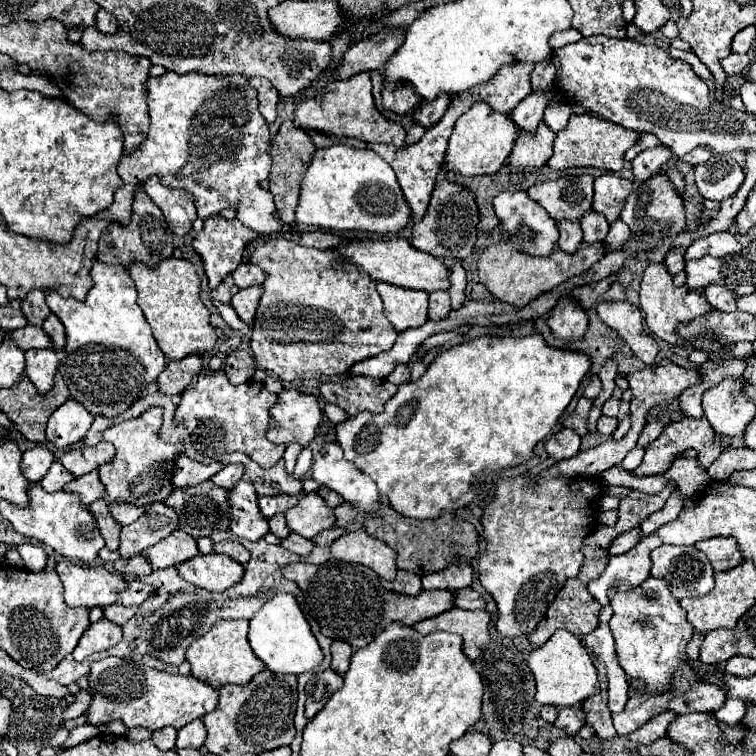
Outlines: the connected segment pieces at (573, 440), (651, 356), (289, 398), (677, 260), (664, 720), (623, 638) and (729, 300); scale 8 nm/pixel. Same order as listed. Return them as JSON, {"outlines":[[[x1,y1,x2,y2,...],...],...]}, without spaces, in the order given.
{"outlines":[[[561,428,545,442,545,452,559,462,575,456,579,452,579,446,581,446,581,436,575,430]],[[601,302,597,306,599,318,615,330,623,342,633,350,633,354,643,360,647,366,655,362,659,352,655,338,645,332,641,310,629,302]],[[281,390,277,396,279,400,271,408,271,418,275,424,269,428,267,438,283,446,293,442,309,446,323,418,317,400,301,394,299,390]],[[671,248,663,260,663,264,667,266,669,272,673,272,673,276,677,276,683,268,685,268,685,248]],[[661,712,657,716,653,716,651,720,647,720,639,730,629,734,629,740,637,742,637,744,651,744,657,738,663,738,667,732,667,726,675,720,673,712]],[[649,576,643,584,639,584,633,590,627,592,619,592,615,590,615,586,609,590,609,604,613,608,613,618,609,620,609,628,613,632,615,638,615,652,619,656,619,664,621,668,627,672,627,678,643,678,647,682,647,694,659,694,669,678,673,676,673,672,677,670,679,662,685,660,685,646,691,640,691,624,685,620,685,612,679,606,677,598,671,596,665,580,657,580,653,576]],[[707,286,705,296,715,310,721,310,721,312,735,312,737,310,737,306,735,306,737,296,723,286]]]}

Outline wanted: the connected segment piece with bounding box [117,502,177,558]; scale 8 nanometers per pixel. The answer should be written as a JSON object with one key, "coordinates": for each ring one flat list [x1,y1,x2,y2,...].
{"coordinates":[[163,502,153,504,137,522,121,528,119,556,131,558,163,540,177,528,177,514]]}

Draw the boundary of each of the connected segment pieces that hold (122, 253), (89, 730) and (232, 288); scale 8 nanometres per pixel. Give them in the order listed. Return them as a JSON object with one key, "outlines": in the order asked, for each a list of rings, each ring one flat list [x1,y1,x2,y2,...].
{"outlines":[[[139,190,139,194,135,196,133,202,133,214,131,220,125,228,121,226,113,226,115,234,105,234,101,236,99,242,99,254,97,260,105,262,105,264,121,264,123,268,129,268,129,264,133,262,143,262,149,268,155,268,161,260,171,258,175,244,173,244,173,232,169,230,167,222,163,220,161,210,147,198,147,194,143,190]],[[91,724,77,726,77,728,73,728,73,730,69,732,69,738,61,744,61,748,63,748,63,750,69,750,69,748,73,748,73,746,77,746,77,744,83,744,85,740,91,740,91,738,97,736,97,734,99,734,99,730,97,730,95,726,91,726]],[[219,284,213,292,211,292,211,298,213,300,219,300,219,302,229,302,233,298,233,294,237,294,239,288,235,284]]]}

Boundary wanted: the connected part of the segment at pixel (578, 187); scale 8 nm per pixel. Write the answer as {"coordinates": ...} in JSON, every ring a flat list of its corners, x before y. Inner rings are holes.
{"coordinates":[[565,176,531,186,527,196,535,200,553,220,579,222,583,212,591,210,593,176]]}

